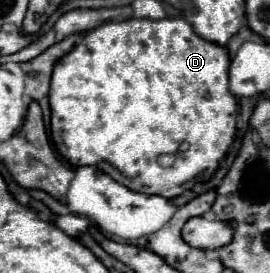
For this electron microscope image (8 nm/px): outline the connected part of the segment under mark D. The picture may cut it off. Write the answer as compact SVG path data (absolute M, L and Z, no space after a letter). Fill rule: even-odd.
M132 18L119 23L103 23L97 29L89 31L83 41L61 61L57 61L53 69L53 79L50 81L49 104L51 109L50 138L57 147L57 151L69 159L75 167L79 165L93 165L113 177L117 183L145 195L161 195L165 199L175 199L183 191L191 189L195 181L209 181L211 175L217 171L219 161L231 147L235 139L235 123L237 123L237 97L229 91L229 53L225 47L209 43L201 39L185 19L147 19ZM159 155L173 155L173 165L163 167L159 165Z

